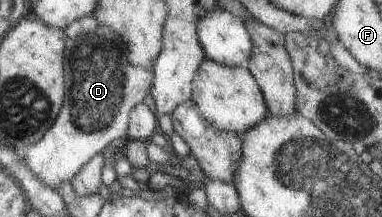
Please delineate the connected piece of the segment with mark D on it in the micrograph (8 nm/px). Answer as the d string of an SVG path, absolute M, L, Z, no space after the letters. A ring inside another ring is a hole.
M98 23L93 33L85 33L83 36L67 37L65 43L65 101L61 106L55 123L47 130L47 133L36 143L30 145L22 155L27 167L43 181L47 187L57 190L57 187L65 181L71 181L81 167L99 152L103 152L112 141L121 139L127 135L130 111L137 103L144 101L153 85L153 68L131 65L126 58L128 45L113 29Z

